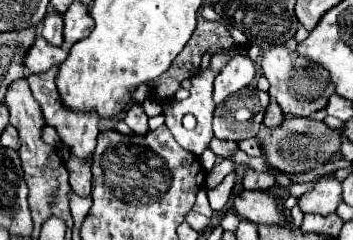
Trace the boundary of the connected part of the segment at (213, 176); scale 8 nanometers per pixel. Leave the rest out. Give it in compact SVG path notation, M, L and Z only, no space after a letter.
M224 159L222 163L215 165L212 170L206 174L205 187L213 188L217 186L226 175L235 171L236 168L237 165L234 162Z

